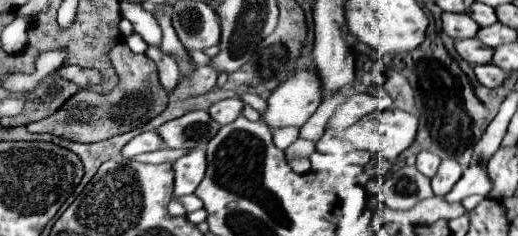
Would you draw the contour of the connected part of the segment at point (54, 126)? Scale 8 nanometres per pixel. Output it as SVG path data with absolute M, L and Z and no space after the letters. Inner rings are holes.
M119 42L111 49L109 57L119 80L121 80L117 84L117 88L113 88L109 94L91 92L86 86L103 82L103 78L101 78L101 74L97 74L97 70L81 68L77 65L62 66L58 70L62 78L76 83L76 77L83 77L83 84L79 84L82 85L81 90L75 96L71 96L55 114L29 124L27 130L37 132L37 134L47 132L47 134L55 134L59 138L67 138L73 142L91 144L91 142L101 142L111 136L139 128L167 108L169 96L163 90L163 86L159 84L155 64L145 54L133 54L125 42Z

